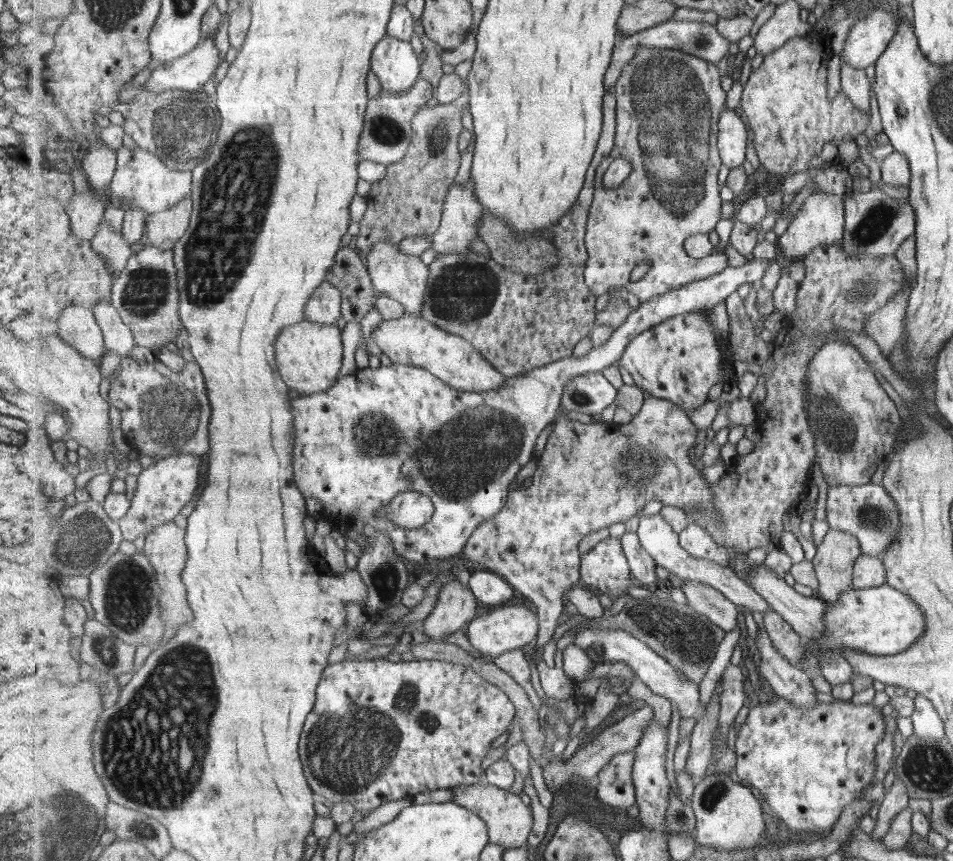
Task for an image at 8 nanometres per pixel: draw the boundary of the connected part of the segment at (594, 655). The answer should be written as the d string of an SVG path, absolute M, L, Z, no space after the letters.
M579 629L575 634L574 642L597 663L619 661L629 664L653 693L663 696L671 702L675 719L695 718L696 724L700 724L701 718L707 714L707 705L703 706L701 698L699 698L699 684L687 676L680 676L677 668L674 668L663 656L657 654L654 649L651 649L649 644L638 640L632 633L614 629Z

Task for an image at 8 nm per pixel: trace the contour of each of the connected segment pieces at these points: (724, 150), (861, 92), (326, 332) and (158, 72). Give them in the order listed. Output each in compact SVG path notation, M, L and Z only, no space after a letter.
M725 110L720 118L718 148L725 166L735 169L746 162L747 148L752 144L751 131L740 112Z
M842 64L840 80L841 91L851 98L855 109L870 115L871 102L873 102L873 98L871 98L872 82L867 78L865 69L857 70L851 64Z
M305 320L289 325L283 332L279 333L279 341L275 341L275 358L278 359L279 372L287 386L297 391L299 394L311 395L318 392L325 392L342 376L344 344L342 338L343 332L337 324L311 322Z
M211 46L199 52L191 51L175 61L157 66L144 83L146 92L199 91L213 79L219 64L221 56L214 53Z

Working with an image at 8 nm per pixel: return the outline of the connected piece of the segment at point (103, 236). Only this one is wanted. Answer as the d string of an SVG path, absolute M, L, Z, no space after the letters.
M103 217L99 225L99 233L92 240L92 248L103 256L113 269L115 280L121 275L121 271L127 267L127 262L135 254L136 249L125 240L122 232L115 231L115 227Z

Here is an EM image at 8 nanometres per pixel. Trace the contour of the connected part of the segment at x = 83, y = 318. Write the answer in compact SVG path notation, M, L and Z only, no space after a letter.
M69 306L58 319L58 334L69 346L79 350L85 358L98 362L107 352L101 326L90 308Z

